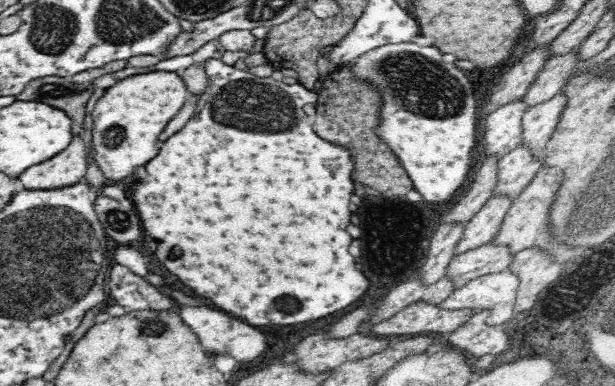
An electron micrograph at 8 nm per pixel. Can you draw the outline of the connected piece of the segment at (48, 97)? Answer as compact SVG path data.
M43 77L29 81L17 95L17 101L41 102L53 106L69 115L75 128L83 130L83 120L87 113L87 103L95 92L91 82L74 83L66 77Z

